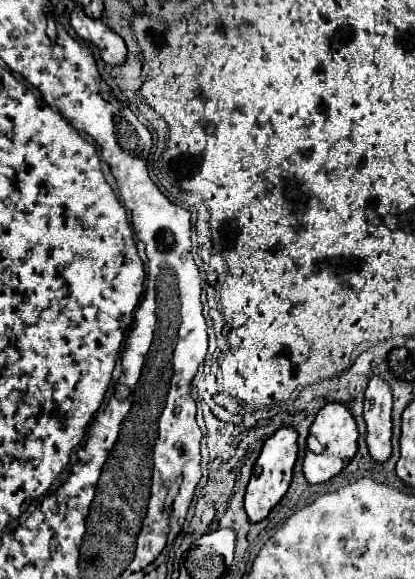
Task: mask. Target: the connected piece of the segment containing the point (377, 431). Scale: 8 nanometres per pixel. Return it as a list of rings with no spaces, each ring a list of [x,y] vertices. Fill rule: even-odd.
[[[373,376],[365,390],[365,426],[367,448],[375,462],[385,462],[391,456],[391,388],[389,384]]]

